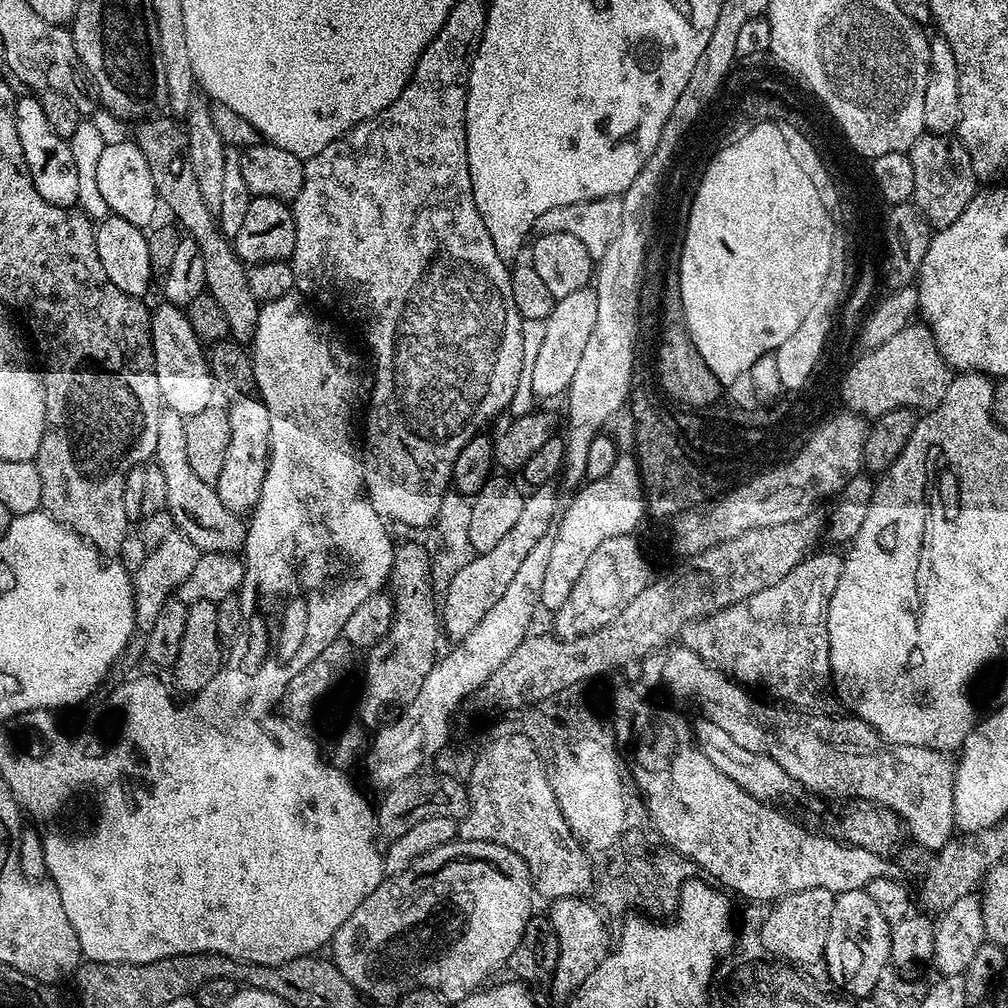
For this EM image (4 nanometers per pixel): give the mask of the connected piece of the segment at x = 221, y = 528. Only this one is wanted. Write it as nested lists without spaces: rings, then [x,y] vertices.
[[[169,410],[161,411],[158,422],[158,444],[154,463],[161,468],[166,480],[166,510],[172,515],[175,531],[181,532],[194,546],[205,552],[225,552],[236,554],[244,547],[244,539],[248,533],[245,521],[226,506],[222,506],[222,498],[218,498],[215,487],[201,482],[190,470],[190,462],[186,459],[185,417]]]

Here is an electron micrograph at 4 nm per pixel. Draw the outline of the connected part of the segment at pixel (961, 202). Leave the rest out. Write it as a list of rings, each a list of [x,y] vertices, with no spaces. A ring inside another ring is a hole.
[[[925,131],[907,151],[910,166],[914,166],[914,194],[911,203],[924,216],[933,229],[950,226],[970,206],[978,191],[978,177],[972,169],[970,154],[951,135],[940,136],[936,132]]]

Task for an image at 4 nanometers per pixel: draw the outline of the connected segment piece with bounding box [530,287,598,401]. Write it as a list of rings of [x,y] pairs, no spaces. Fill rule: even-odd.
[[[591,287],[574,290],[566,298],[555,301],[547,318],[548,339],[534,358],[534,370],[530,370],[532,394],[537,401],[552,400],[567,393],[574,373],[578,371],[578,358],[582,358],[582,346],[586,346],[598,319],[598,302]]]

